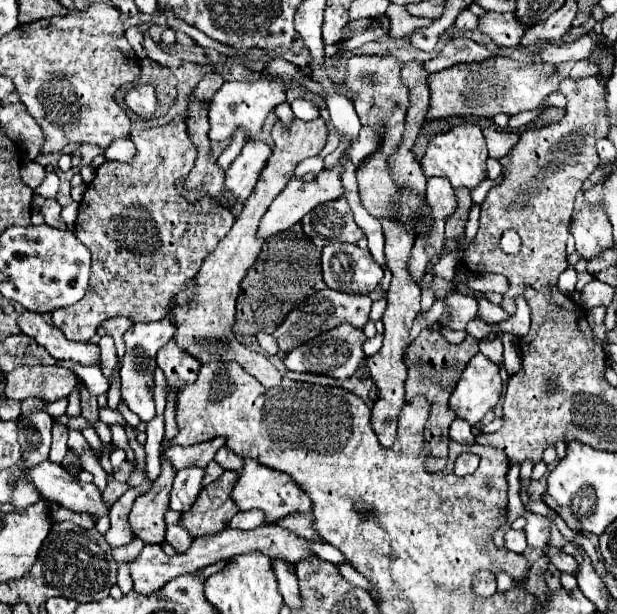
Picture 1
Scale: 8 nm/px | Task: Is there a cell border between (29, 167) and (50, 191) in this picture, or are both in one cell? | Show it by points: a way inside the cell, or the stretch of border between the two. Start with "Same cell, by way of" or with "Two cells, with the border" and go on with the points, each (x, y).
Two cells, with the border (33, 189), (38, 189), (41, 185), (43, 185), (47, 173)

